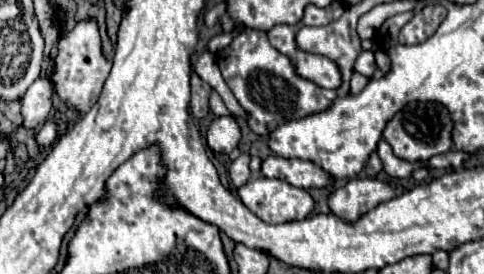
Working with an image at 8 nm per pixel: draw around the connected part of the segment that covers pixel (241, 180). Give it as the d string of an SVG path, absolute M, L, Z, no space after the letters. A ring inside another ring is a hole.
M241 153L233 163L229 166L229 178L231 186L238 189L242 185L245 185L251 177L251 171L249 168L250 155L247 153Z

